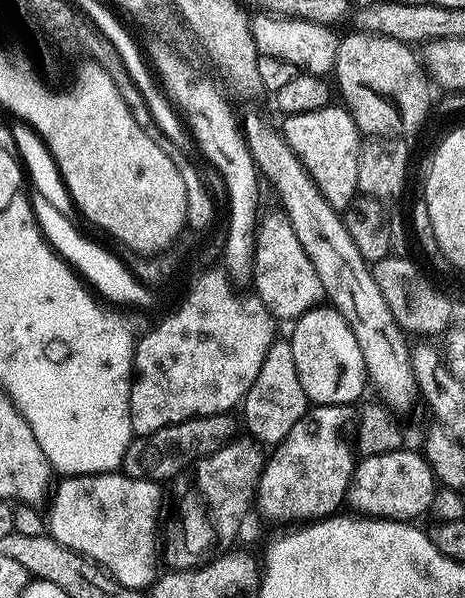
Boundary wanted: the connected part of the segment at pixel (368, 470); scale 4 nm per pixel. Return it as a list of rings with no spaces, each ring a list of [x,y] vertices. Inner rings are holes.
[[[405,447],[386,455],[361,456],[356,462],[356,471],[348,488],[347,504],[353,505],[357,514],[375,517],[381,521],[415,522],[431,510],[436,499],[438,482],[436,472],[424,457],[423,452],[411,453]]]

